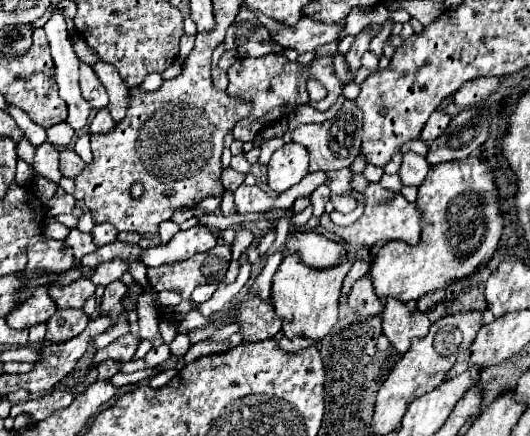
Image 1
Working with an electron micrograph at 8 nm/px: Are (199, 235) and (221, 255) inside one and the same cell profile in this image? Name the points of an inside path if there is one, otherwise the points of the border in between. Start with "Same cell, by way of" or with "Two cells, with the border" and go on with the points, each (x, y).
Two cells, with the border (146, 267), (157, 268), (159, 265), (176, 264), (177, 261), (189, 260), (189, 257), (197, 253), (209, 251), (209, 249), (213, 249), (220, 242)

